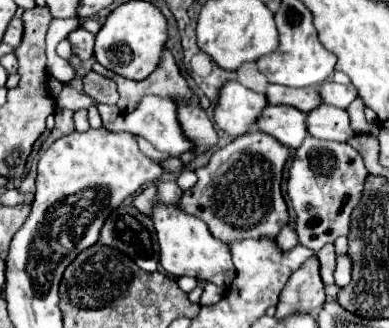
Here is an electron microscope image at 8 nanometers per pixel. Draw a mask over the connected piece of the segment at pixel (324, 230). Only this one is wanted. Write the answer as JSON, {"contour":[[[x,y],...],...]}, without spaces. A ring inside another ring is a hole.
{"contour":[[[313,136],[305,138],[301,148],[295,150],[287,182],[287,194],[297,214],[297,234],[303,246],[317,252],[325,244],[335,242],[335,238],[349,234],[351,212],[363,198],[363,184],[367,176],[369,172],[363,158],[349,144],[319,140]]]}

